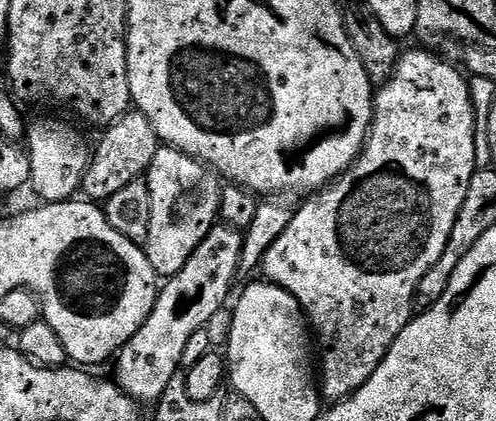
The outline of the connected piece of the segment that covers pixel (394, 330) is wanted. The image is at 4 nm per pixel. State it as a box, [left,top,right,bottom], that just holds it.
[261,49,477,403]

